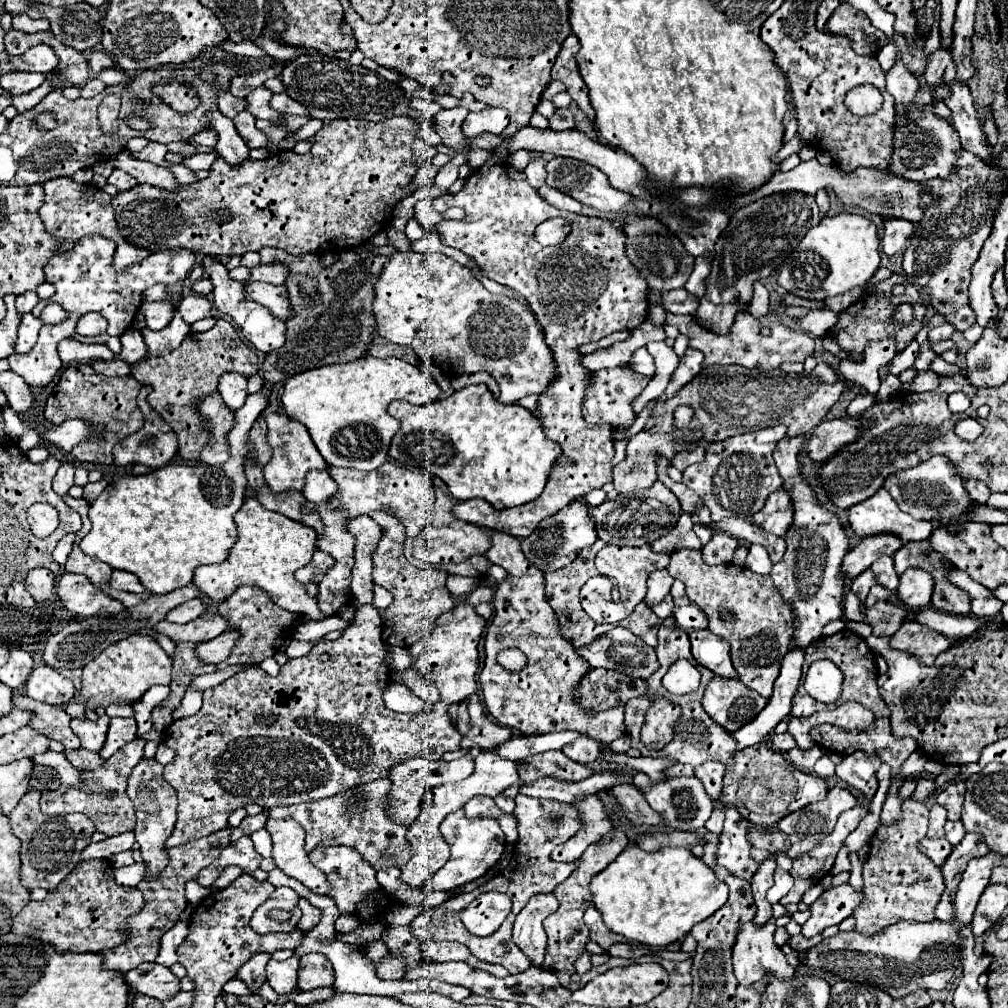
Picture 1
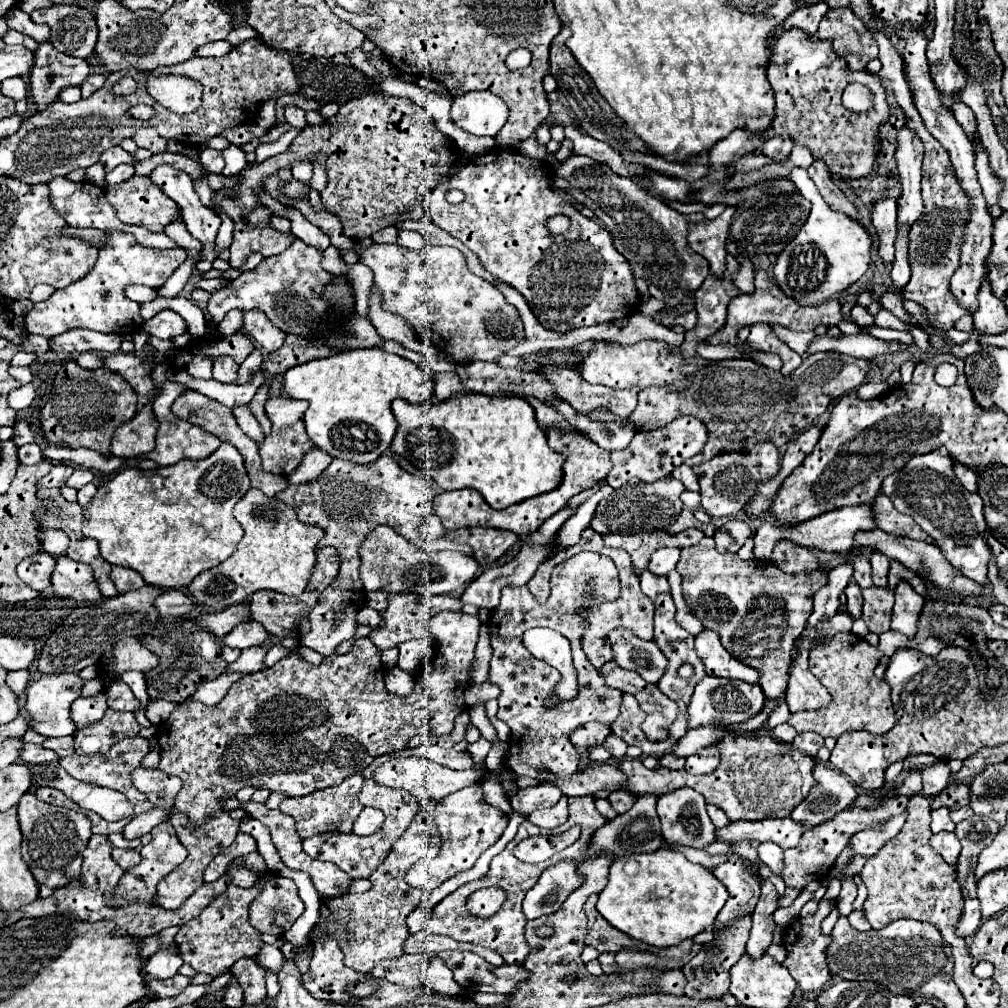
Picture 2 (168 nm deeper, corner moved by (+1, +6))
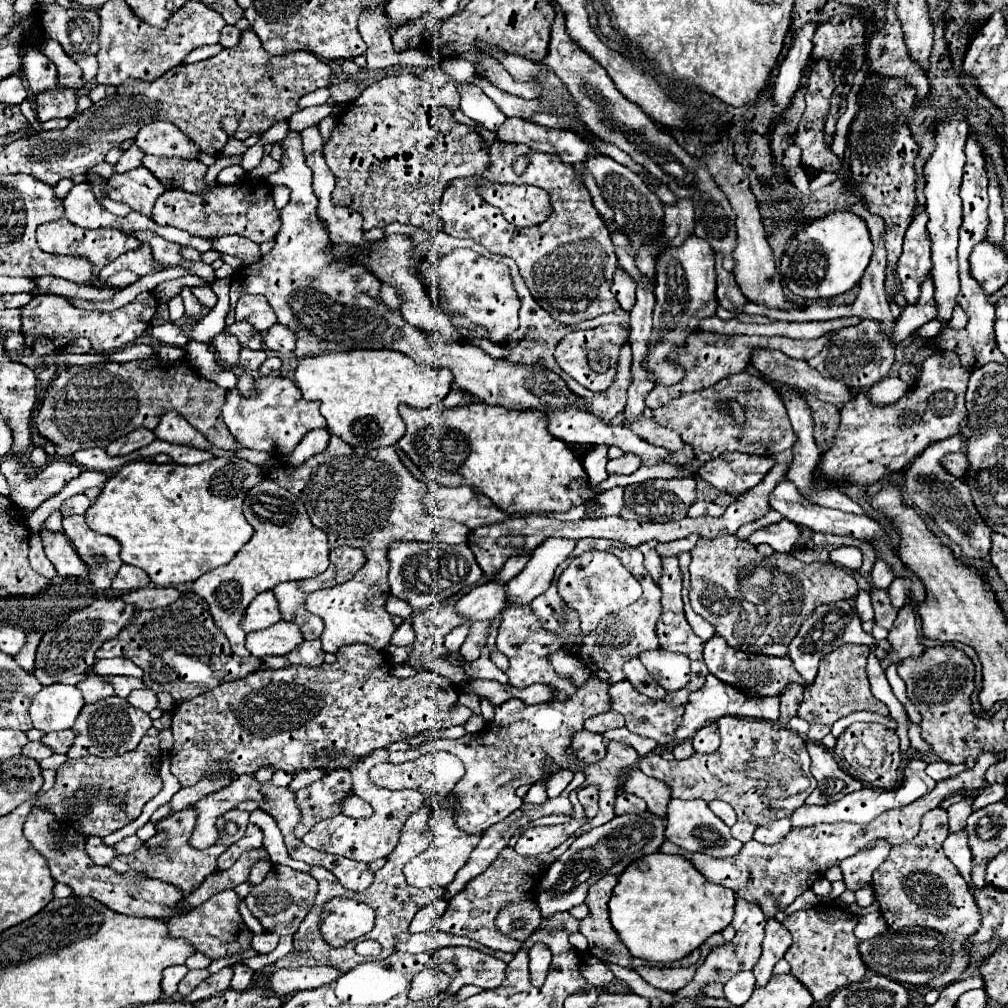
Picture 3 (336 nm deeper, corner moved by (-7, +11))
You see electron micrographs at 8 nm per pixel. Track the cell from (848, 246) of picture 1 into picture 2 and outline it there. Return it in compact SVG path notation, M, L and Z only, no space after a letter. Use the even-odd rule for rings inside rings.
M795 167L789 179L792 179L794 185L798 185L798 191L804 197L810 199L812 209L806 225L800 229L796 239L790 241L778 255L778 261L774 265L774 279L784 295L792 297L800 305L820 305L846 291L866 273L870 265L872 237L858 221L850 219L844 213L834 213L826 205L806 169Z

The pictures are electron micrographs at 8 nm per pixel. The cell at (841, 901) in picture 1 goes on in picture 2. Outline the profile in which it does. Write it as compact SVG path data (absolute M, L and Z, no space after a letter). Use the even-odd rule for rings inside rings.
M820 901L818 905L818 911L816 915L812 917L798 917L790 927L786 927L786 933L784 933L784 949L786 949L786 959L782 961L784 967L788 967L790 975L796 979L798 983L798 989L802 993L812 993L812 991L820 991L830 979L832 979L832 973L828 969L828 963L826 963L826 947L828 947L828 941L832 937L824 937L822 935L822 921L828 917L828 913L832 911L836 903L834 901Z

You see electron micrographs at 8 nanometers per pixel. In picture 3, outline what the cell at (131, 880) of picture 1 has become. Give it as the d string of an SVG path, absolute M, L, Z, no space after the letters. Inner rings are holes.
M128 836L128 838L120 840L114 848L116 848L118 854L132 854L132 852L136 852L138 848L142 848L142 844L144 844L144 842L142 842L138 836Z

